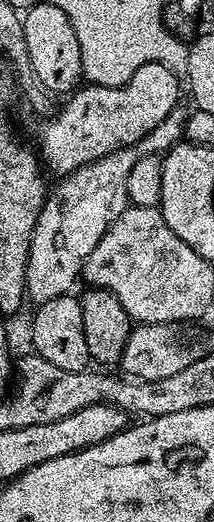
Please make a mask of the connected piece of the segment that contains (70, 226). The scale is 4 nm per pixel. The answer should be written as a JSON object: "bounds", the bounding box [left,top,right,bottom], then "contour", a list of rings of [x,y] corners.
{"bounds":[25,110,187,304],"contour":[[[186,110],[171,111],[160,124],[157,124],[152,131],[141,137],[135,144],[119,148],[92,163],[81,165],[77,170],[62,176],[56,187],[54,184],[50,188],[47,200],[44,201],[41,213],[37,217],[37,225],[33,229],[33,241],[29,245],[29,265],[25,273],[28,300],[35,299],[36,304],[41,304],[45,301],[53,301],[53,297],[61,297],[72,290],[71,286],[74,285],[75,278],[77,280],[80,278],[83,263],[89,257],[89,253],[93,253],[93,249],[97,249],[97,241],[101,241],[101,237],[105,237],[105,233],[113,225],[113,221],[117,221],[117,217],[121,217],[121,213],[127,211],[129,173],[133,173],[133,165],[137,165],[137,161],[141,157],[162,156],[180,142],[183,139],[183,127],[187,123],[187,116]]]}

